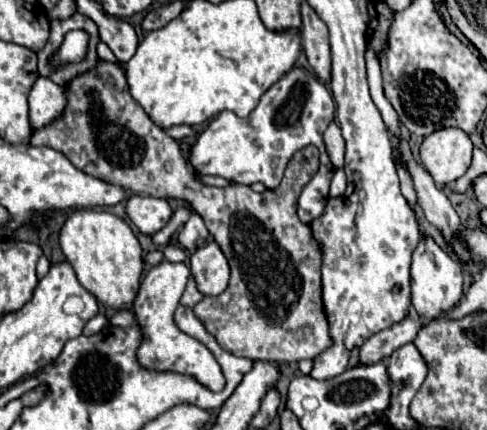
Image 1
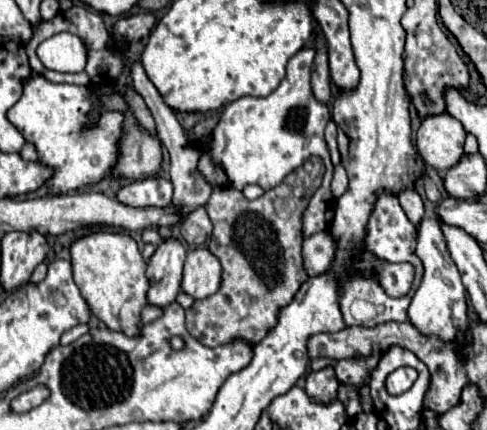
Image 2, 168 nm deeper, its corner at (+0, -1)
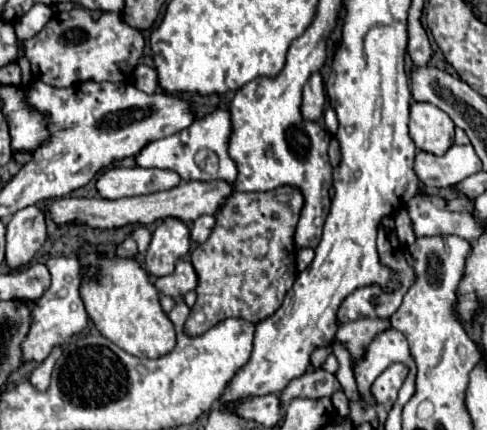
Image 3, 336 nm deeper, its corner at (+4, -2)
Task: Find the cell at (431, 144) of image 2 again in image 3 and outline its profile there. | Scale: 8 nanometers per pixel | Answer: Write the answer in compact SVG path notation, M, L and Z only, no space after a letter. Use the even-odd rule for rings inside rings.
M415 102L409 112L409 134L419 150L443 156L453 146L453 120L437 106Z

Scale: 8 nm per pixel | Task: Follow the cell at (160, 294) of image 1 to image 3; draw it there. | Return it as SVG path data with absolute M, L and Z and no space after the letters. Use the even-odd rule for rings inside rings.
M163 218L153 230L151 244L147 248L145 260L153 276L171 274L175 262L183 258L191 248L189 228L179 218Z

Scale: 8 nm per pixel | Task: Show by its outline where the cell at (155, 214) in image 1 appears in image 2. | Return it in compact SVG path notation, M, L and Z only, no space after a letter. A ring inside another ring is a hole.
M155 177L155 179L127 183L125 187L119 189L117 199L129 207L165 209L165 205L171 205L171 195L173 195L171 181L167 181L163 177Z

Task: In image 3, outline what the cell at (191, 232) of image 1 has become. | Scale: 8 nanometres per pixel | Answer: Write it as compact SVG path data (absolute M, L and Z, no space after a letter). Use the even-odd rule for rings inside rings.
M201 216L201 218L197 218L191 224L191 238L195 242L205 242L209 238L213 226L215 226L215 218L213 216Z

